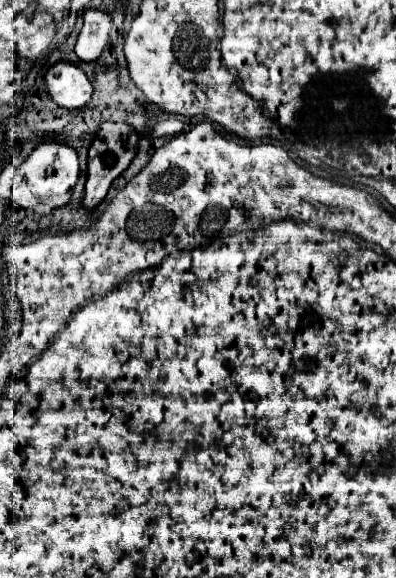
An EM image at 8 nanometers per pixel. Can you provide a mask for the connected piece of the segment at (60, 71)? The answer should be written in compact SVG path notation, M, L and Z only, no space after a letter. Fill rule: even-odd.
M60 60L48 68L44 84L48 96L58 106L68 110L82 108L92 96L92 84L88 82L86 74L66 60Z

